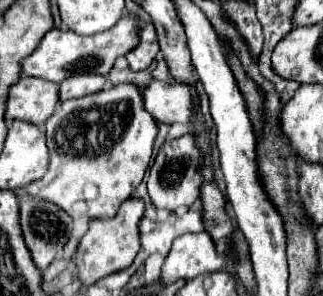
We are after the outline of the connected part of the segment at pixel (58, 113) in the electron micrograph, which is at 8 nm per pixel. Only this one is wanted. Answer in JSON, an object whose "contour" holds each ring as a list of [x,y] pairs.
{"contour":[[[125,82],[89,94],[89,98],[63,100],[45,124],[51,154],[49,172],[25,186],[25,192],[55,202],[73,218],[111,218],[117,214],[119,206],[141,184],[157,136],[157,120],[145,110],[141,94],[141,88]]]}

